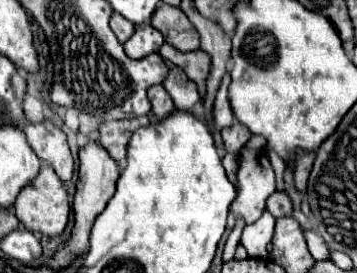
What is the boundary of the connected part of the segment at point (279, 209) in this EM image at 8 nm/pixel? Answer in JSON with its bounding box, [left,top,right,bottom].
[265,193,293,217]

